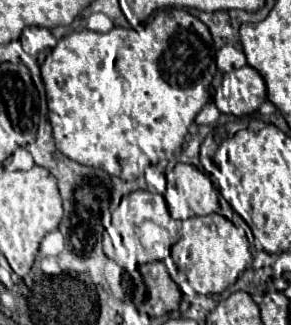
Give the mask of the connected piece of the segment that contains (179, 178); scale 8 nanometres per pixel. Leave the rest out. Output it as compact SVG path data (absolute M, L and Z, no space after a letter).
M177 163L166 174L164 199L171 217L183 221L189 217L219 213L219 193L197 167Z

